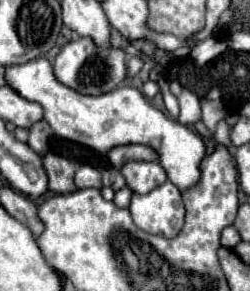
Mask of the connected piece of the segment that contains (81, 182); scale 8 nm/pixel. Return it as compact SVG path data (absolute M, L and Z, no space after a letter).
M81 165L75 171L75 185L79 189L85 189L85 187L101 189L101 173L99 173L99 169L95 169L93 165Z

